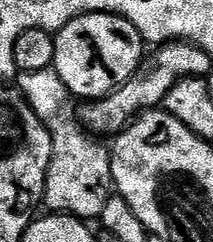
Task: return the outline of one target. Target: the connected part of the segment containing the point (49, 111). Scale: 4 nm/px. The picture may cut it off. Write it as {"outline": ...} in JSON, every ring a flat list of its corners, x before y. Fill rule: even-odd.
{"outline":[[55,68,19,74,17,88,52,136,52,157,47,172,45,206,56,215,69,215,86,221,99,218,112,196,111,150,89,135,75,109,74,99]]}

